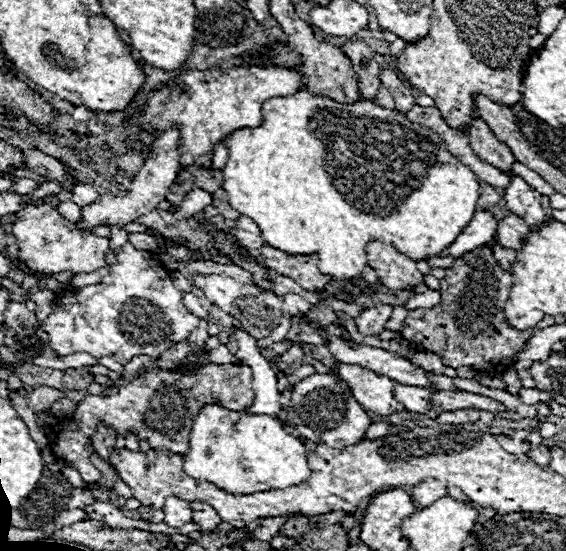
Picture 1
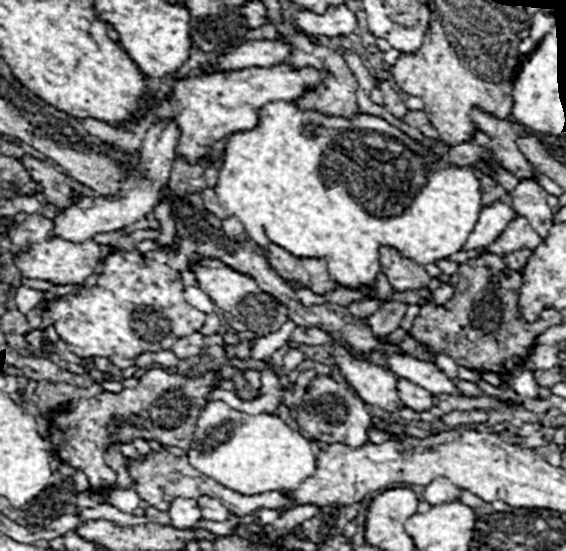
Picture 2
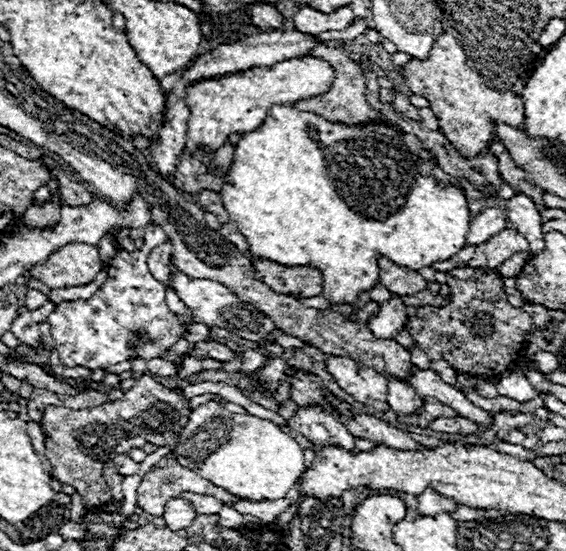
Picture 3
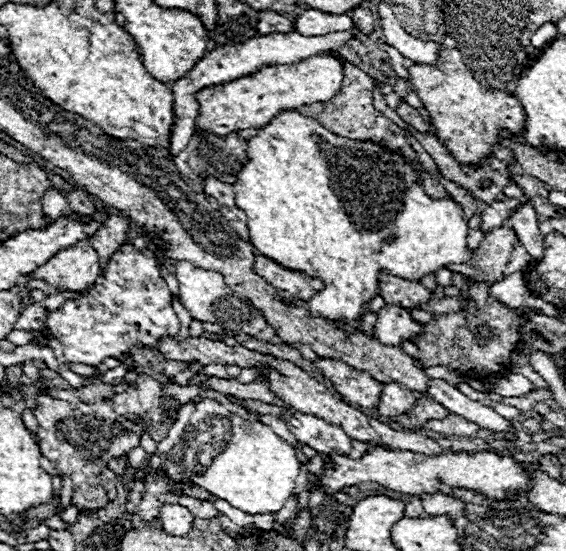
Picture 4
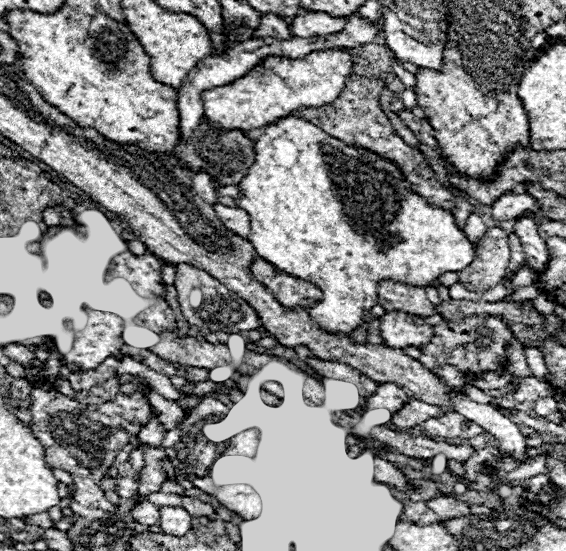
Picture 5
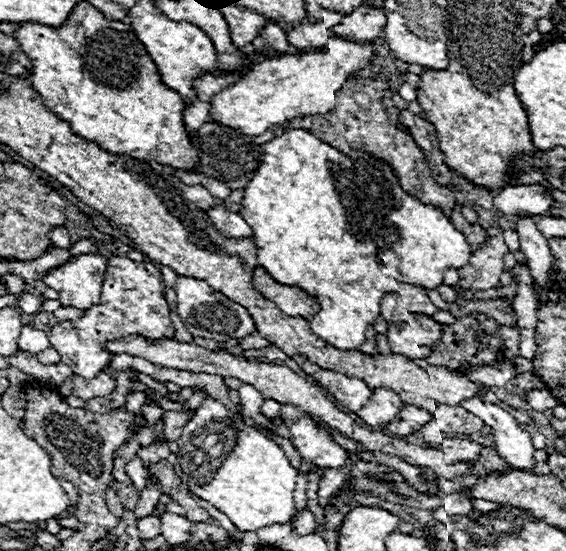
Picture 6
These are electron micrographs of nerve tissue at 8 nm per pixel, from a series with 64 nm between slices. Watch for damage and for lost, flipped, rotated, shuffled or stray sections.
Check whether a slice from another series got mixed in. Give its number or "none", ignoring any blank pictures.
none

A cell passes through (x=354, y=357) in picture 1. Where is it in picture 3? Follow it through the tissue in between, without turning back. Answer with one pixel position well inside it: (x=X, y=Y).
(x=428, y=383)

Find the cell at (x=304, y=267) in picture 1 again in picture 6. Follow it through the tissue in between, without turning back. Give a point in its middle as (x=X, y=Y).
(x=291, y=300)

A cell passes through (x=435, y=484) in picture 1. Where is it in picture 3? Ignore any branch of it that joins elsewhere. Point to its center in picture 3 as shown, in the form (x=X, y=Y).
(x=431, y=503)

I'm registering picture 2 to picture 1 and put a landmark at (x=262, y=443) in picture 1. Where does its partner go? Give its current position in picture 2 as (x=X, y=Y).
(x=270, y=440)

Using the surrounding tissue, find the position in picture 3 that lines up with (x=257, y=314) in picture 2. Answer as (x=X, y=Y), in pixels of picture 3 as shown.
(x=247, y=322)

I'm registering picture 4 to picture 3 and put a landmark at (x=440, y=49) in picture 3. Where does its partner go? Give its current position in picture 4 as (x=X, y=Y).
(x=439, y=48)

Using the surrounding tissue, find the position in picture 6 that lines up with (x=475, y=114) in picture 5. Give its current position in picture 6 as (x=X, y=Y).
(x=474, y=108)

